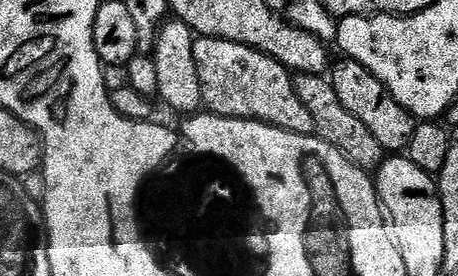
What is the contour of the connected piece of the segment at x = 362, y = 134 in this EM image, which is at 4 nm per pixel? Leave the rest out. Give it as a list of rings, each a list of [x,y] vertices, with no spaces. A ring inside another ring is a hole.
[[[299,73],[293,78],[293,84],[300,103],[304,103],[308,115],[312,115],[314,133],[332,147],[336,147],[336,151],[340,151],[340,155],[344,155],[344,159],[348,159],[348,163],[352,163],[357,169],[377,170],[384,160],[382,145],[377,141],[376,135],[372,135],[372,131],[368,131],[368,127],[364,127],[364,123],[356,119],[356,115],[344,111],[329,80],[317,73]]]

